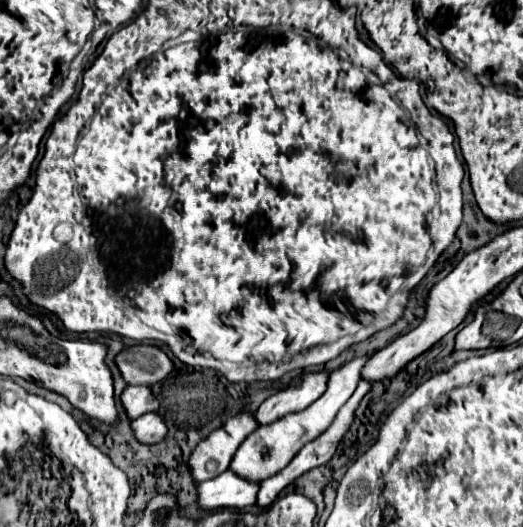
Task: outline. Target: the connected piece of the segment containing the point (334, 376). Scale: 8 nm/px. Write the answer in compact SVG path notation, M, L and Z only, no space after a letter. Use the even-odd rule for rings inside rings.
M364 354L360 358L354 358L350 362L346 362L344 366L340 366L338 370L334 370L330 374L330 382L328 382L328 390L308 408L304 408L302 412L296 414L286 414L286 418L278 418L276 422L270 422L266 426L258 426L238 448L236 456L232 458L230 468L240 474L242 478L250 478L250 480L266 480L270 476L274 476L276 472L280 472L294 456L296 452L306 444L312 442L314 438L318 438L334 420L334 416L338 414L338 410L346 404L346 400L352 396L352 392L356 390L356 384L360 380L360 370L364 368L364 364L372 358L372 354Z

